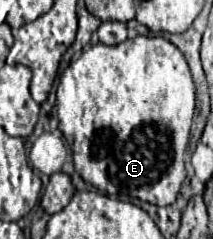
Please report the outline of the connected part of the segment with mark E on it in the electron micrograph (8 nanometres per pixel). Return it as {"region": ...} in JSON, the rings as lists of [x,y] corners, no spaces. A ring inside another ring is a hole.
{"region":[[[136,35],[132,39],[126,39],[118,45],[104,45],[104,43],[96,43],[94,47],[90,45],[88,49],[82,51],[82,55],[78,59],[74,59],[60,75],[60,83],[58,83],[58,99],[56,99],[56,107],[58,107],[58,129],[62,131],[62,135],[66,137],[66,141],[72,147],[74,153],[74,167],[80,173],[80,177],[86,183],[92,183],[96,189],[108,193],[110,197],[118,197],[118,195],[128,195],[128,197],[136,197],[140,201],[148,201],[154,205],[172,205],[178,197],[180,185],[186,179],[186,169],[184,169],[184,153],[186,153],[186,145],[188,145],[188,137],[190,137],[190,127],[192,127],[192,117],[194,117],[194,83],[192,83],[192,75],[188,69],[188,63],[184,59],[184,55],[180,53],[180,49],[170,43],[168,39],[164,39],[162,35],[158,37],[146,37],[146,35]]]}

